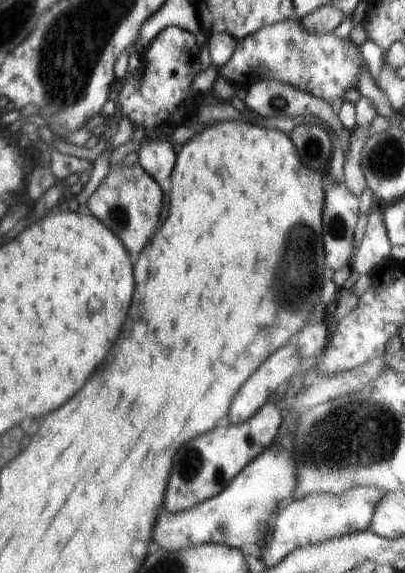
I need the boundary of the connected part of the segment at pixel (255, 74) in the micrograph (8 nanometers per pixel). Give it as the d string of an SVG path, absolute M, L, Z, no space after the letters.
M288 19L261 27L252 35L238 40L232 57L217 70L218 76L235 87L248 88L257 81L275 79L332 105L335 98L344 101L350 88L358 88L358 78L364 69L368 70L368 65L360 55L360 47L350 37L340 38L333 32L322 35L308 33L300 19Z

